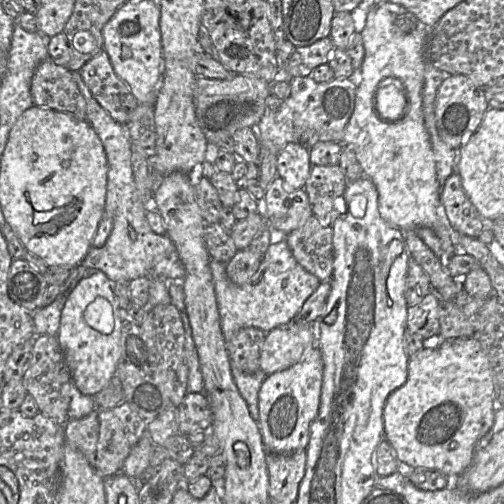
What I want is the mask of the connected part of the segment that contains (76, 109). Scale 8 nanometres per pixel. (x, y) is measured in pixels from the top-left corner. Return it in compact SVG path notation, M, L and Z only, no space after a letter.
M51 58L41 62L31 80L34 106L67 113L78 120L86 120L86 101L71 71Z

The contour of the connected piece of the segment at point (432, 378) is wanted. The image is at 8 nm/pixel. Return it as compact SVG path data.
M477 337L446 339L446 341L437 348L422 348L419 352L410 357L407 381L387 398L384 406L384 438L394 449L394 453L399 462L405 463L414 469L425 468L439 471L451 478L453 481L458 478L471 464L477 443L493 426L496 410L497 405L493 371L479 339Z

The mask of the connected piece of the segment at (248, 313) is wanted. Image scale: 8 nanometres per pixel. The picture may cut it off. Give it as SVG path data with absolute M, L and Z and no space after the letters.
M286 239L278 243L270 243L259 268L243 284L236 284L229 279L226 263L210 259L209 265L226 346L241 328L256 327L267 333L289 323L321 283L315 275L296 261Z

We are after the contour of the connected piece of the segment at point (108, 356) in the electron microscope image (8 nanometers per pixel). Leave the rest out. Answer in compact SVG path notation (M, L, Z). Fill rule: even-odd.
M91 271L77 283L61 312L57 339L72 382L84 395L100 392L115 375L120 359L122 309L115 298L113 283L102 271Z

